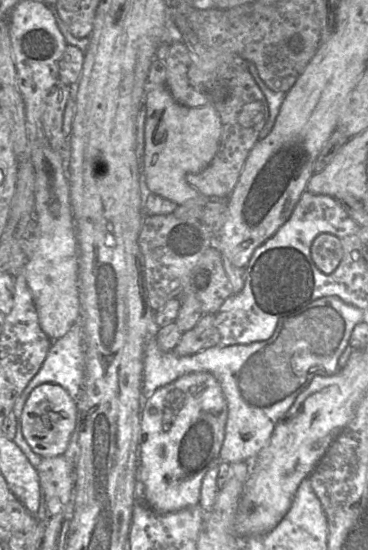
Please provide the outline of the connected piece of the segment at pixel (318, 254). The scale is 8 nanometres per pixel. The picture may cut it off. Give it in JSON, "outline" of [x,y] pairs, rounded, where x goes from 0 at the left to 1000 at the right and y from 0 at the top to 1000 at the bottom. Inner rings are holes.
{"outline":[[[870,425],[851,436],[845,469],[878,496],[902,496],[924,480],[929,467],[929,442],[910,427]]]}

